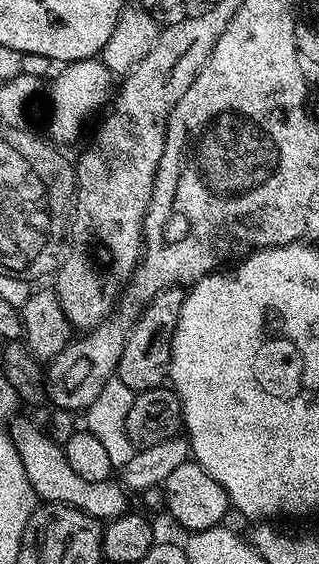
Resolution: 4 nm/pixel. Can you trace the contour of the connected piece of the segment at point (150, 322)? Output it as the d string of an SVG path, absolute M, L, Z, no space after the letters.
M182 286L166 287L157 292L138 312L136 321L126 332L127 340L119 358L117 378L125 381L133 392L148 391L154 387L164 386L171 365L171 342L181 317L181 305L185 291Z

